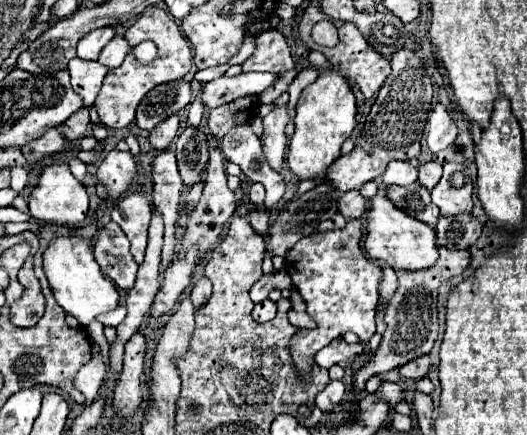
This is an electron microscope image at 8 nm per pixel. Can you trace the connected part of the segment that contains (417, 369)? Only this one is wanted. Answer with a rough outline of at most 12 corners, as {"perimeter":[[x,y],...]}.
{"perimeter":[[429,356],[399,366],[403,378],[419,380],[427,374]]}

